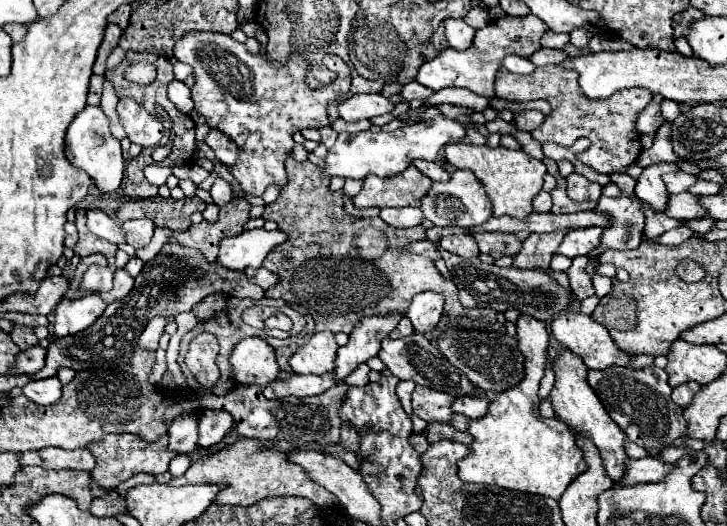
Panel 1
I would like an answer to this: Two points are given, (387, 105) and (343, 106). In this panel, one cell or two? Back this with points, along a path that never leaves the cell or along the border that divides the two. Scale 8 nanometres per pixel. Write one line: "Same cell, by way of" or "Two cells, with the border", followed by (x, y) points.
Same cell, by way of (386, 106)

